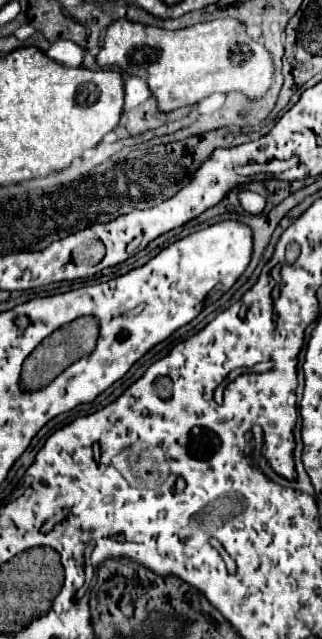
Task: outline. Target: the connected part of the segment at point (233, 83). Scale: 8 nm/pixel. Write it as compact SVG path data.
M118 19L106 29L96 63L100 67L118 67L124 75L144 79L158 109L164 113L194 105L212 93L240 91L250 101L256 101L270 89L274 73L266 47L250 39L236 19L214 19L176 31Z

